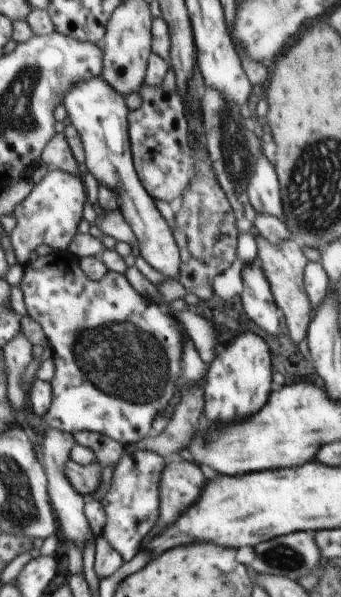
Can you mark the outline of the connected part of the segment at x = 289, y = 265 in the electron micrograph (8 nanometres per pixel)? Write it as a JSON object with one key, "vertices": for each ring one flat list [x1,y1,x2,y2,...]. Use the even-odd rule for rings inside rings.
{"vertices":[[252,228,251,232,254,234,255,241,257,242,258,254,256,261,262,267,270,283,275,303,286,317,290,338,294,340,294,344,300,344,304,338,307,338,309,324,314,315,313,306,305,291,305,282,303,281,305,266,308,264,309,260,306,259,304,253,302,253,301,247,290,239,282,241,280,244,274,246,258,233,256,228]]}

